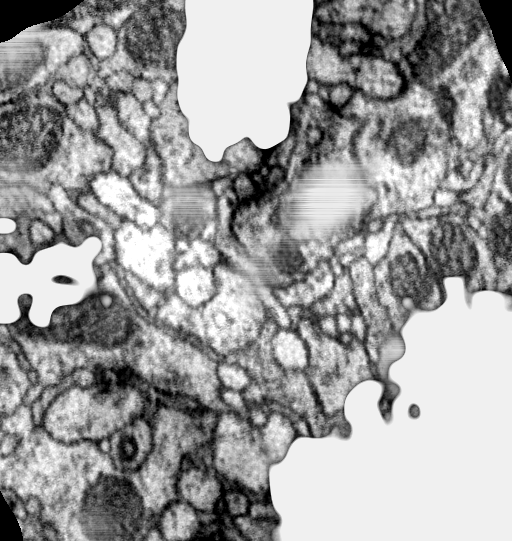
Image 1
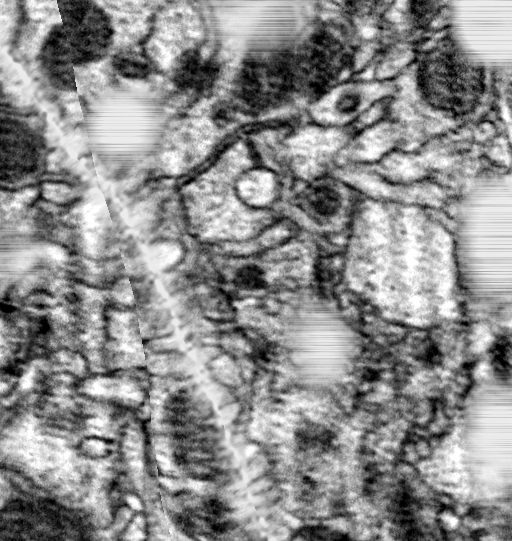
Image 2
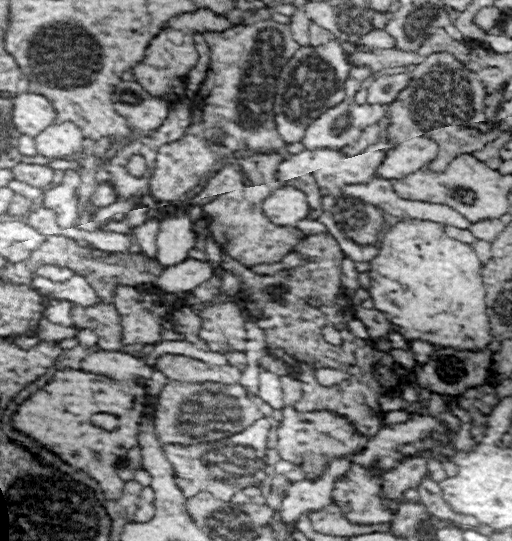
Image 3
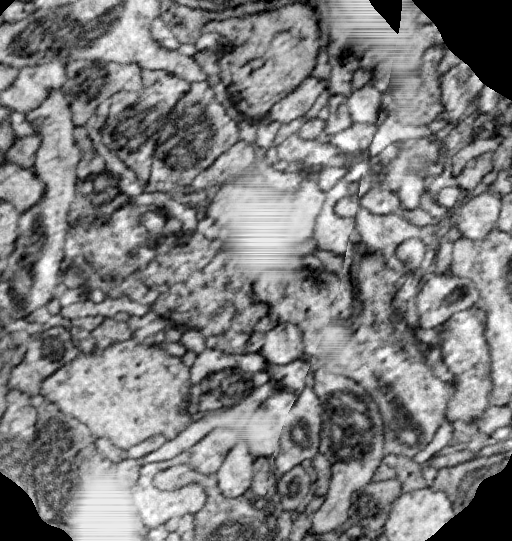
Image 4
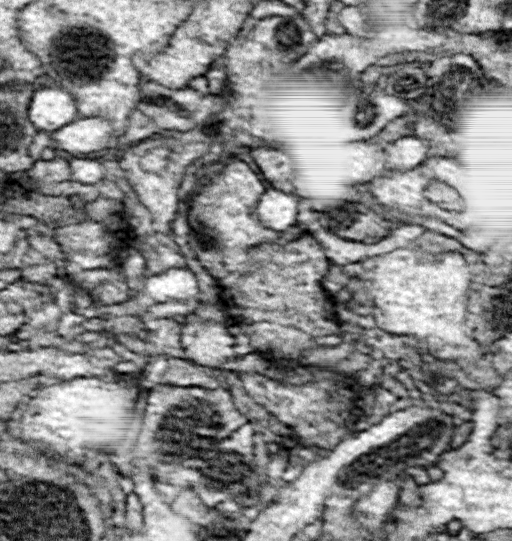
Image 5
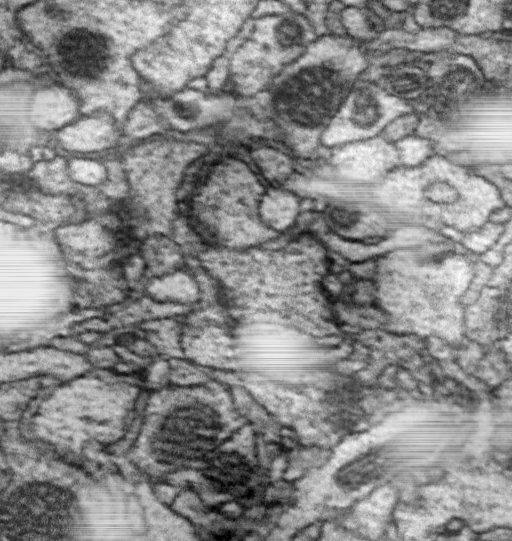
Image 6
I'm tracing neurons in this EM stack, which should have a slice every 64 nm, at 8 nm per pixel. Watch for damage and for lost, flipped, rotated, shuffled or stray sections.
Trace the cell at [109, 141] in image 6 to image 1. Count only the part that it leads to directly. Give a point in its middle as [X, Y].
[196, 486]

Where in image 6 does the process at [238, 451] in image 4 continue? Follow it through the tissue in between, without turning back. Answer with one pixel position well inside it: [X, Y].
[415, 150]

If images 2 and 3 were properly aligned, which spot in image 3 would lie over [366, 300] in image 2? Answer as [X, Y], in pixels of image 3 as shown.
[391, 319]

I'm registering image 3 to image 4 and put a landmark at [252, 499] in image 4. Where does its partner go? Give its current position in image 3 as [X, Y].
[390, 129]

